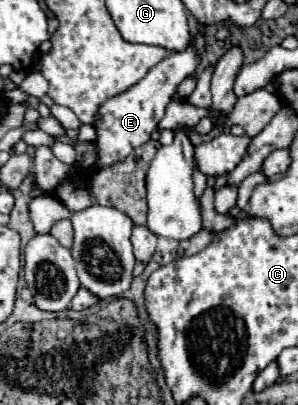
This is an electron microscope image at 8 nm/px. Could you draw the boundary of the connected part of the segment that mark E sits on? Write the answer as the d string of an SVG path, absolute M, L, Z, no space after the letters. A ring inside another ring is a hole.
M199 34L191 42L191 46L187 50L183 50L183 54L167 54L157 66L153 66L147 72L147 76L141 82L137 82L133 88L129 88L127 92L123 92L115 98L109 98L99 108L99 118L95 122L95 130L97 130L95 142L99 146L97 168L111 166L111 162L121 162L123 158L127 158L127 154L131 154L131 150L135 150L143 142L151 140L151 132L163 118L165 108L171 102L171 96L175 94L177 86L195 72L203 46L205 46L205 42L203 42L203 36Z

